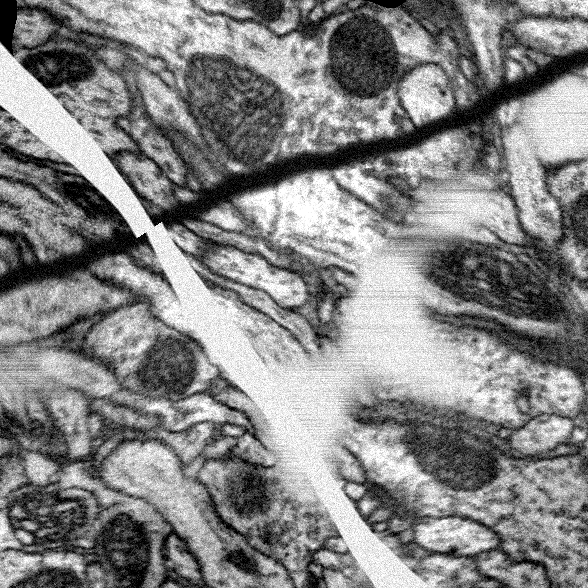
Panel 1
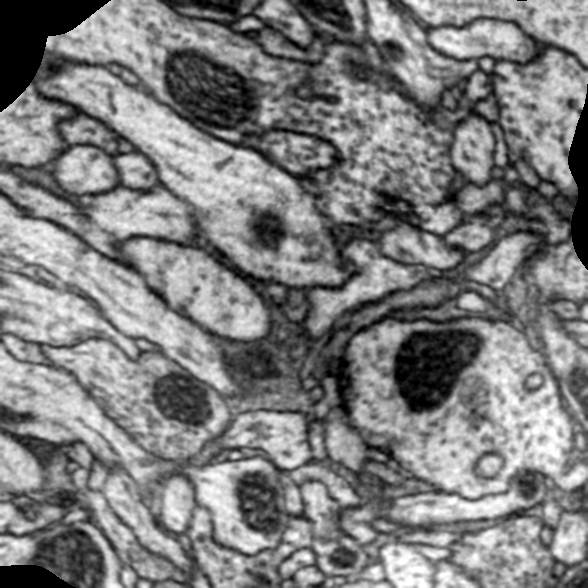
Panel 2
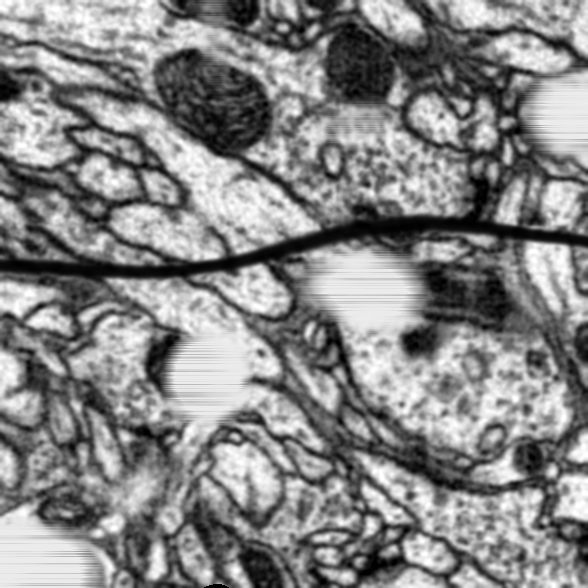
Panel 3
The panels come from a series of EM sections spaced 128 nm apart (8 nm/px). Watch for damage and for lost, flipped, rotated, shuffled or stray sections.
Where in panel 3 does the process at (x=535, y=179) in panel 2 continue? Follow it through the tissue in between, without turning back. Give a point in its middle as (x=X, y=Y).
(x=565, y=170)

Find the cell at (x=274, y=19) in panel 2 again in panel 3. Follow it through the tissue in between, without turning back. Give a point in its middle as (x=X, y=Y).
(x=282, y=6)

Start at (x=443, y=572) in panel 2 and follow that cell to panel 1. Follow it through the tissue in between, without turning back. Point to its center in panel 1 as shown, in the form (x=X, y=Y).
(x=528, y=583)

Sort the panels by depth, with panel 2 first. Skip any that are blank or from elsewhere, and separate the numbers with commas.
2, 3, 1

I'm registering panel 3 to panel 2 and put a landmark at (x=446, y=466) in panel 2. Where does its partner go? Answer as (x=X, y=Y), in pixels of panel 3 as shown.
(x=449, y=444)

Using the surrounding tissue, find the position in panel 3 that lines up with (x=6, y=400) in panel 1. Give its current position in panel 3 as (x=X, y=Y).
(x=30, y=365)

